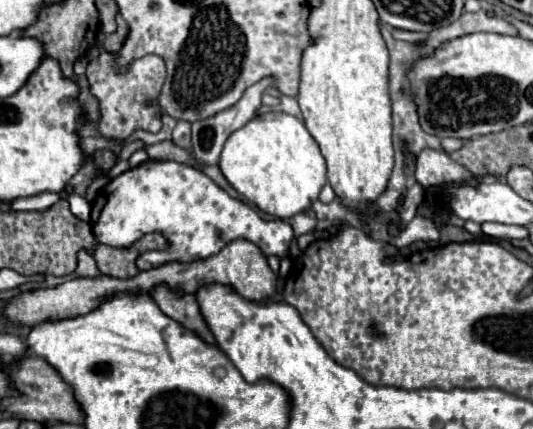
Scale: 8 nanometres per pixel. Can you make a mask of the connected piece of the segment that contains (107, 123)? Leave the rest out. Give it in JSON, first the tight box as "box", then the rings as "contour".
{"box":[86,51,166,141],"contour":[[[102,51],[96,59],[92,59],[86,67],[86,79],[90,85],[90,93],[96,97],[100,105],[100,119],[98,119],[98,133],[106,139],[126,141],[136,129],[158,133],[162,127],[162,109],[156,103],[162,91],[166,77],[164,61],[156,55],[144,55],[134,59],[126,71],[120,69],[116,55]]]}

